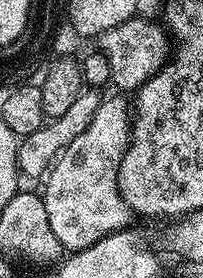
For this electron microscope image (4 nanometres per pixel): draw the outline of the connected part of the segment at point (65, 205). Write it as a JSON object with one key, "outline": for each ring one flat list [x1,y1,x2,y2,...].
{"outline":[[114,93,114,96,103,98,98,106,96,117,88,121,88,129,80,133,68,144,54,161,45,176,46,191,42,195,44,209,48,209,48,225,52,225,52,233,56,233,56,241,67,252,83,251,88,249,96,241,104,236,111,235,117,231,125,231,131,226,132,212,128,204,122,199,118,188,118,170,120,161,130,144,130,124,132,122,132,107,129,102,122,99,123,96]]}

